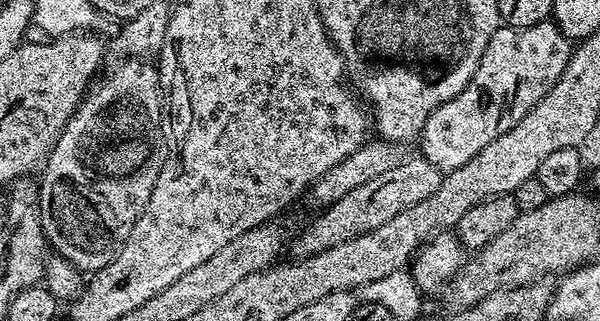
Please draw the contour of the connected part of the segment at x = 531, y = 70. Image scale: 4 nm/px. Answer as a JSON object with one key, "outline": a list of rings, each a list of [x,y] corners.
{"outline":[[[552,21],[525,30],[497,31],[467,89],[457,99],[435,111],[424,126],[422,159],[441,173],[451,173],[462,169],[462,165],[470,165],[470,161],[474,161],[474,157],[478,157],[482,149],[489,148],[494,145],[494,141],[498,141],[498,137],[510,133],[510,129],[519,125],[552,92],[554,85],[558,85],[560,78],[567,73],[572,53],[569,41],[561,35],[559,27]]]}

